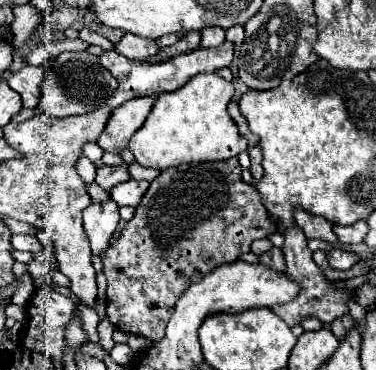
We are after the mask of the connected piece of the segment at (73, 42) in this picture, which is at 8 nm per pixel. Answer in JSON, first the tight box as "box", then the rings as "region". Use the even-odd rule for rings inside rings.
{"box":[50,38,89,57],"region":[[[65,38],[57,43],[52,43],[51,46],[52,48],[50,49],[50,55],[56,57],[65,51],[84,51],[89,44],[82,41],[80,38]]]}

